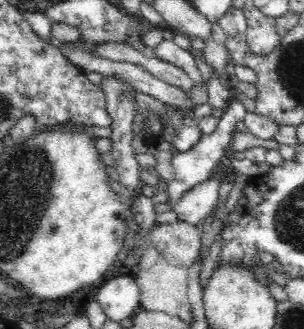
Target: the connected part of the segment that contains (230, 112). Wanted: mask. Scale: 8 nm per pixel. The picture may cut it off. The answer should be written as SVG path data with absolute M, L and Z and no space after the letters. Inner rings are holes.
M234 98L229 102L229 105L224 109L224 113L219 119L219 126L212 132L212 134L202 135L198 144L183 153L173 153L172 166L175 170L174 179L168 183L170 191L169 200L172 204L176 204L177 200L190 187L196 186L202 180L211 178L212 168L219 163L220 158L224 156L226 148L231 144L233 134L237 131L236 124L242 122L246 116L246 107L240 99Z

